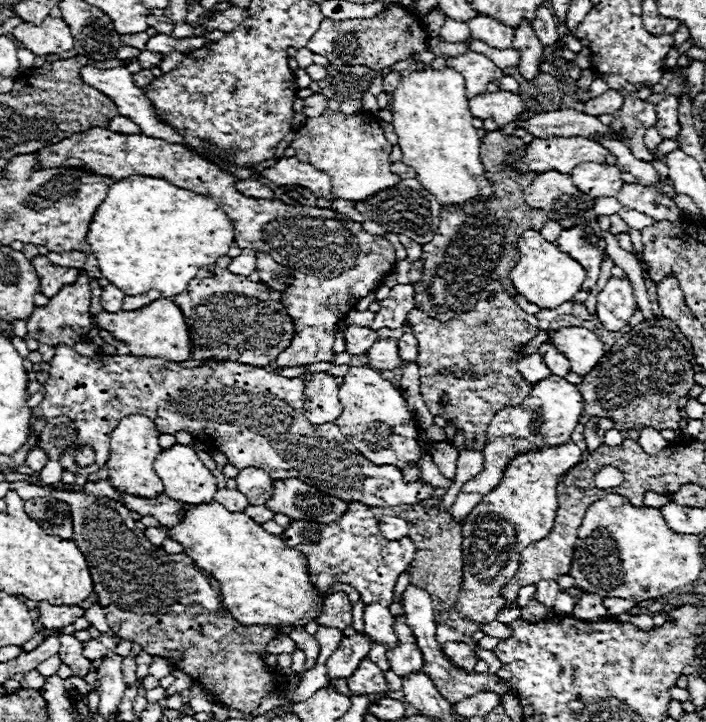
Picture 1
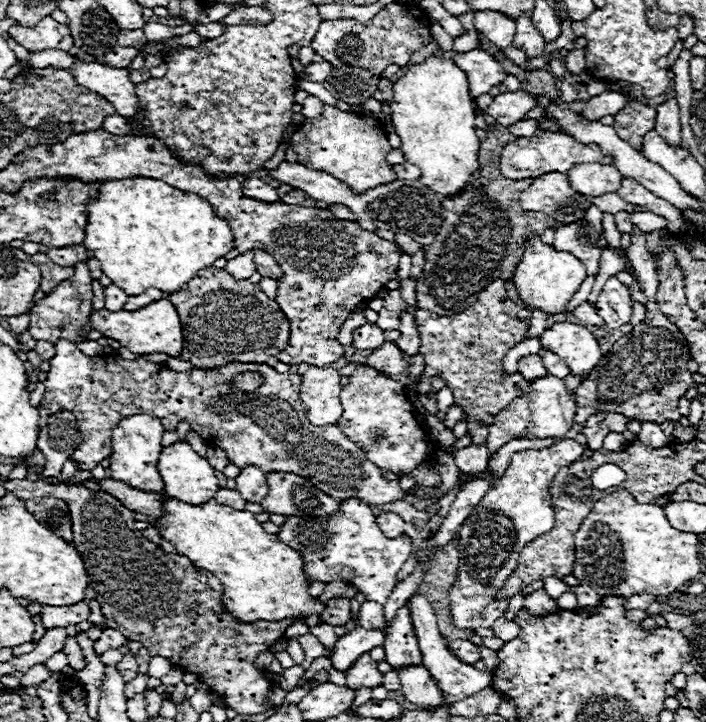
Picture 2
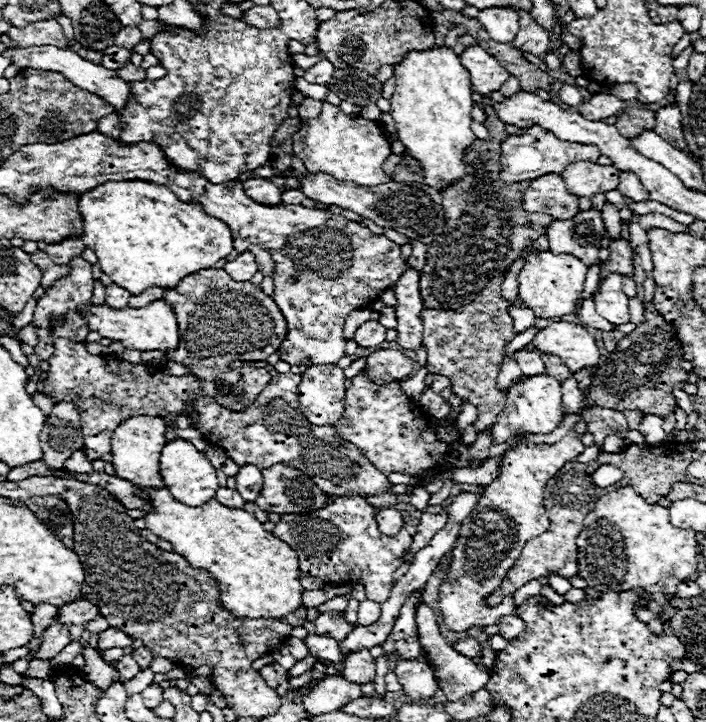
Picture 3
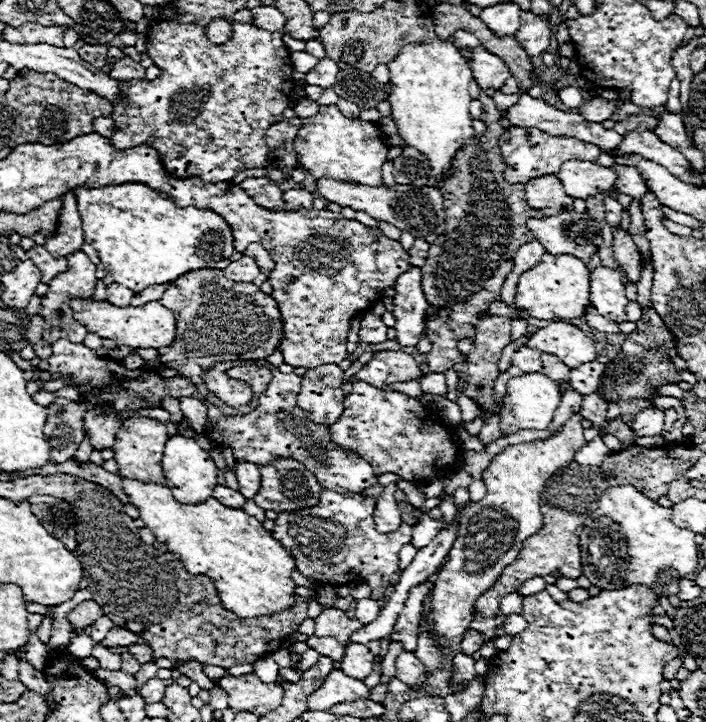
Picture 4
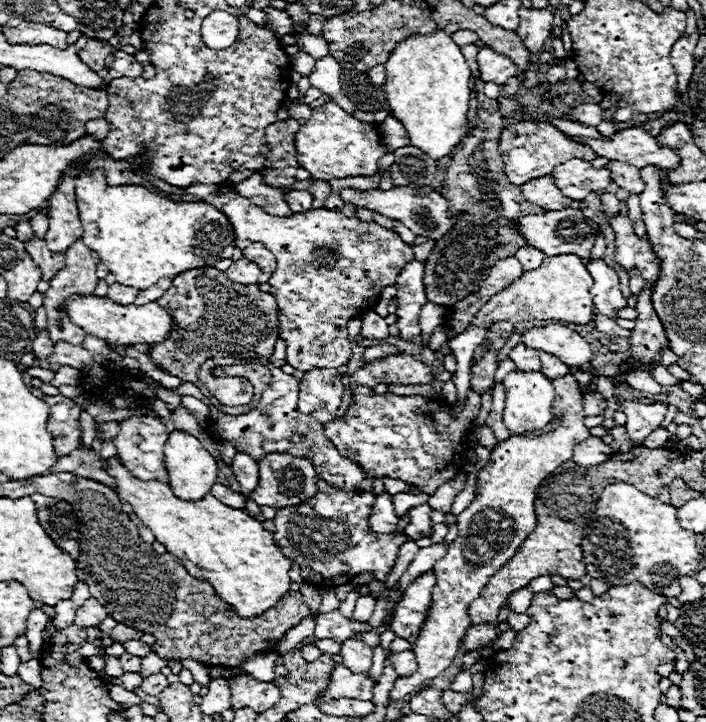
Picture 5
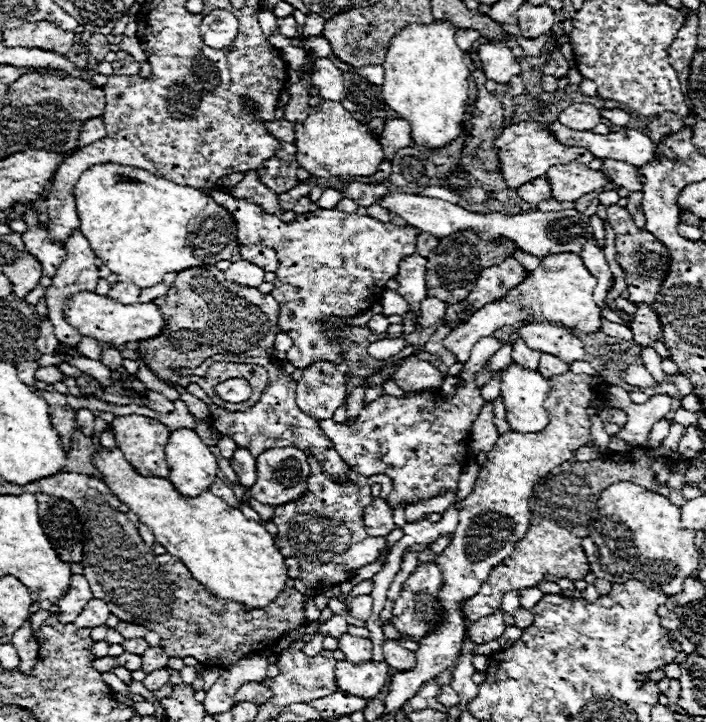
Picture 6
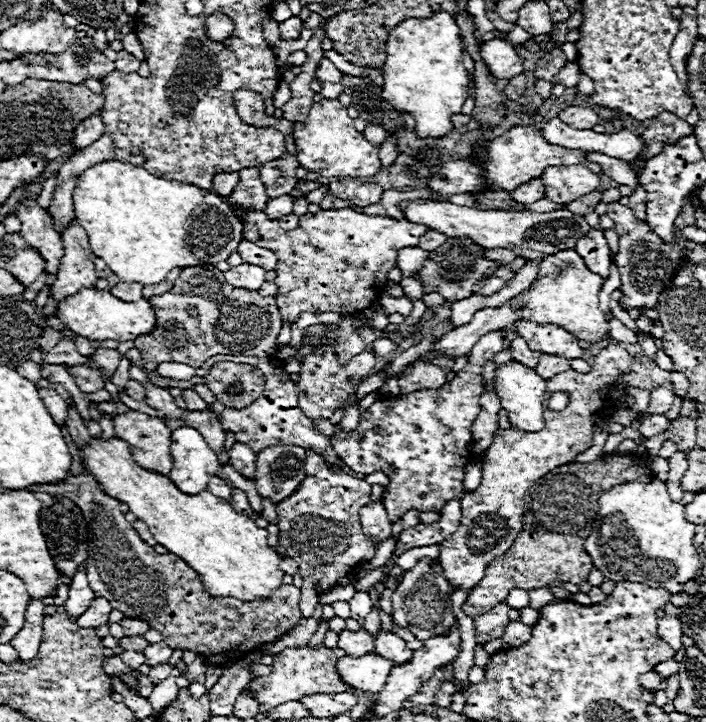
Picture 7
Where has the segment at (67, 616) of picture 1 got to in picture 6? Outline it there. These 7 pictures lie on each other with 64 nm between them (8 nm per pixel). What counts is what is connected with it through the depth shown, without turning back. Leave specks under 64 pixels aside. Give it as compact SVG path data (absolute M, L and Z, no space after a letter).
M92 598L92 602L88 602L88 606L84 606L84 610L78 614L74 624L80 628L94 628L94 626L102 626L108 616L110 616L110 610L106 602Z

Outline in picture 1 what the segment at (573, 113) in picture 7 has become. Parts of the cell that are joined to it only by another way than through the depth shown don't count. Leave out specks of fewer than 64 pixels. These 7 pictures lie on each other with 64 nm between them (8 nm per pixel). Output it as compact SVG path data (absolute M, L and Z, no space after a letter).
M606 90L604 94L588 100L584 104L584 114L592 114L592 116L600 116L600 114L614 114L616 110L620 110L624 104L624 98L620 92L616 90Z

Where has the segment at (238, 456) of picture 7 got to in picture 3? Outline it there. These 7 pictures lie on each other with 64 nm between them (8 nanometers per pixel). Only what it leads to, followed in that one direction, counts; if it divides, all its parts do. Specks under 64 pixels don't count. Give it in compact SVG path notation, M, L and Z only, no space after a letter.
M254 464L240 466L240 470L236 474L236 482L238 482L236 490L240 492L240 496L246 502L256 502L256 498L262 492L262 484L264 484L264 478L262 478L260 468L254 466Z

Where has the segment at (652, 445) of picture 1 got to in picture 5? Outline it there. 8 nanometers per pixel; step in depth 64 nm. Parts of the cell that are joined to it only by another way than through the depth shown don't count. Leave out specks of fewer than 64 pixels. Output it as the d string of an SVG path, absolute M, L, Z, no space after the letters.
M615 397L616 403L627 416L626 430L628 436L632 438L634 446L642 444L646 440L646 436L650 436L656 428L660 428L664 414L666 414L666 406L656 402L656 404L642 404L636 401L626 401L621 403Z

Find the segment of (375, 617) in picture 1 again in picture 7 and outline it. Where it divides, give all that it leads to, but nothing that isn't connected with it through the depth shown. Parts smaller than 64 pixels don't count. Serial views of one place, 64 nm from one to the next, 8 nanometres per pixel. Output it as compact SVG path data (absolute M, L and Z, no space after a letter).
M356 592L354 598L348 604L350 604L350 610L352 610L352 618L358 620L358 622L364 622L364 618L372 610L372 598L370 598L368 592Z

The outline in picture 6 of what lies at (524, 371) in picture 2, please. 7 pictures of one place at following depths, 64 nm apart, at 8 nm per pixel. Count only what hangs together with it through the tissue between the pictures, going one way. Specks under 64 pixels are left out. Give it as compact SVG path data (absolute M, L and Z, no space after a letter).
M516 340L512 344L512 362L526 368L526 370L538 370L538 360L540 360L540 352L538 350L530 350L524 340Z

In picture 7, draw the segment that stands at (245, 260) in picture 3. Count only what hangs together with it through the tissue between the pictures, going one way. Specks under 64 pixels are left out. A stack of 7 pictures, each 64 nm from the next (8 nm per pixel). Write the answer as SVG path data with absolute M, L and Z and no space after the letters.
M240 264L240 266L234 266L230 270L224 272L226 280L232 284L232 286L240 286L240 288L246 288L246 290L258 290L262 286L262 282L266 280L266 270L260 268L260 266L254 266L254 264Z

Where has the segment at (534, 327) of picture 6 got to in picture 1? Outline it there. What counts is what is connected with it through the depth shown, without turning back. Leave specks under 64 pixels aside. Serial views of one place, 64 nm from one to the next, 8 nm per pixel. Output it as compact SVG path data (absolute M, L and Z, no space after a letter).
M580 326L560 328L556 334L550 334L550 342L564 352L564 356L570 360L572 372L580 376L588 374L588 370L592 370L592 366L596 366L596 362L600 362L600 358L606 354L600 338Z

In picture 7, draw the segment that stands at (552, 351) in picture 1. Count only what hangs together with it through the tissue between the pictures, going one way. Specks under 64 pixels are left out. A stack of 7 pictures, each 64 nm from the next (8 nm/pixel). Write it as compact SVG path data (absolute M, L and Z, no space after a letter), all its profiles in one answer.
M542 354L540 362L538 362L538 366L536 366L534 370L536 370L542 378L550 380L552 376L556 376L556 374L560 374L560 372L568 370L568 368L570 368L570 364L568 364L568 360L566 360L566 358L550 356L550 354Z

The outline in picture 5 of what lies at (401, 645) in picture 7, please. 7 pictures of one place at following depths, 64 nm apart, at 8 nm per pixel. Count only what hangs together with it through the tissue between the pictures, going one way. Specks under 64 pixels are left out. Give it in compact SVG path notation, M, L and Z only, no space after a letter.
M404 650L400 654L394 654L394 656L390 656L390 660L392 660L396 674L402 678L408 678L408 674L414 674L418 670L418 662L416 662L416 656L412 650Z

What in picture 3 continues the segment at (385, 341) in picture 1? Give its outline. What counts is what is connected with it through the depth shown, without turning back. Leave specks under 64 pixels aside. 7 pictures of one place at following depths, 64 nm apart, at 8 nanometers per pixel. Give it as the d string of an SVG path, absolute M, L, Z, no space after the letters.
M382 348L366 358L366 372L376 384L386 384L412 376L416 372L416 366L400 350Z

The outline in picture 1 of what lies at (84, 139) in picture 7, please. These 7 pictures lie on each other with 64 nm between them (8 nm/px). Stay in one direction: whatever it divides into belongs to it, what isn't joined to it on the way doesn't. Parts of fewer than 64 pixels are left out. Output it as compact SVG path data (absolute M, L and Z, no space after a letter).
M114 116L112 120L110 120L110 128L108 130L112 130L112 132L120 132L120 134L140 134L142 130L140 130L140 126L138 124L134 124L130 118L126 118L126 116Z

